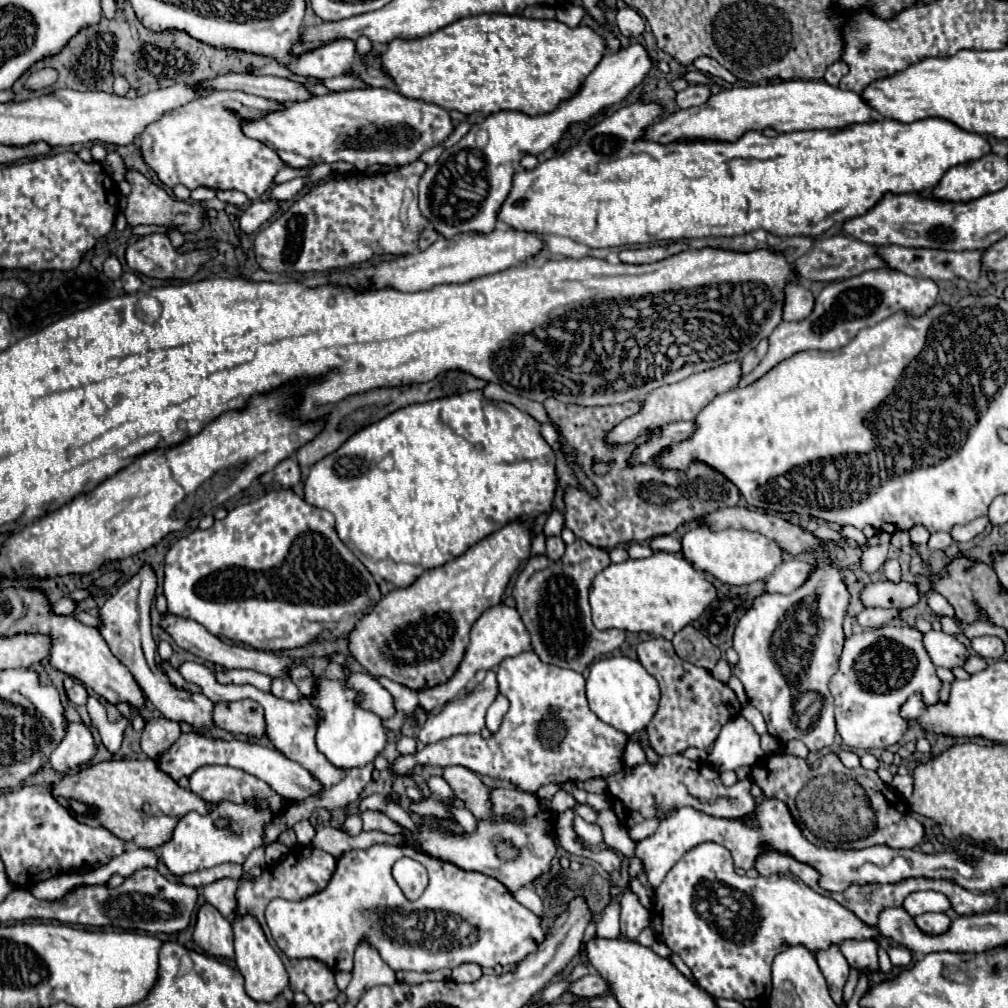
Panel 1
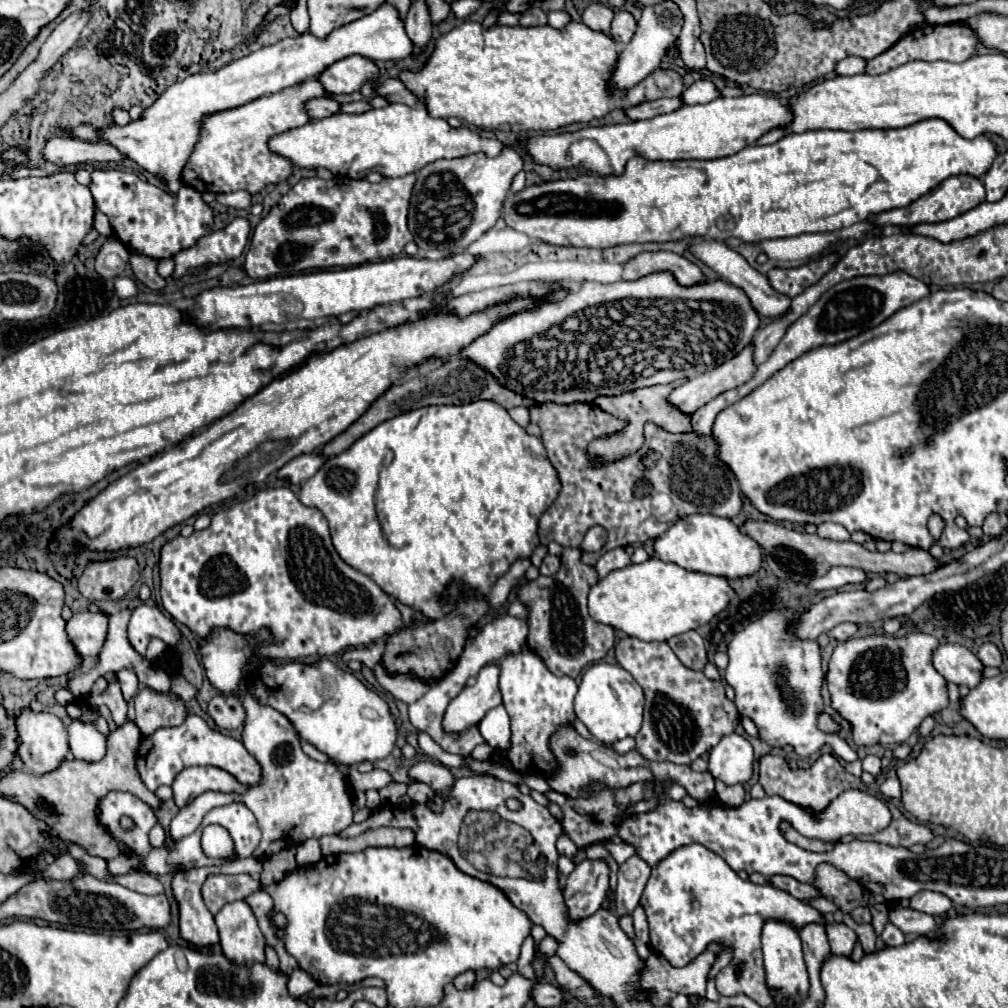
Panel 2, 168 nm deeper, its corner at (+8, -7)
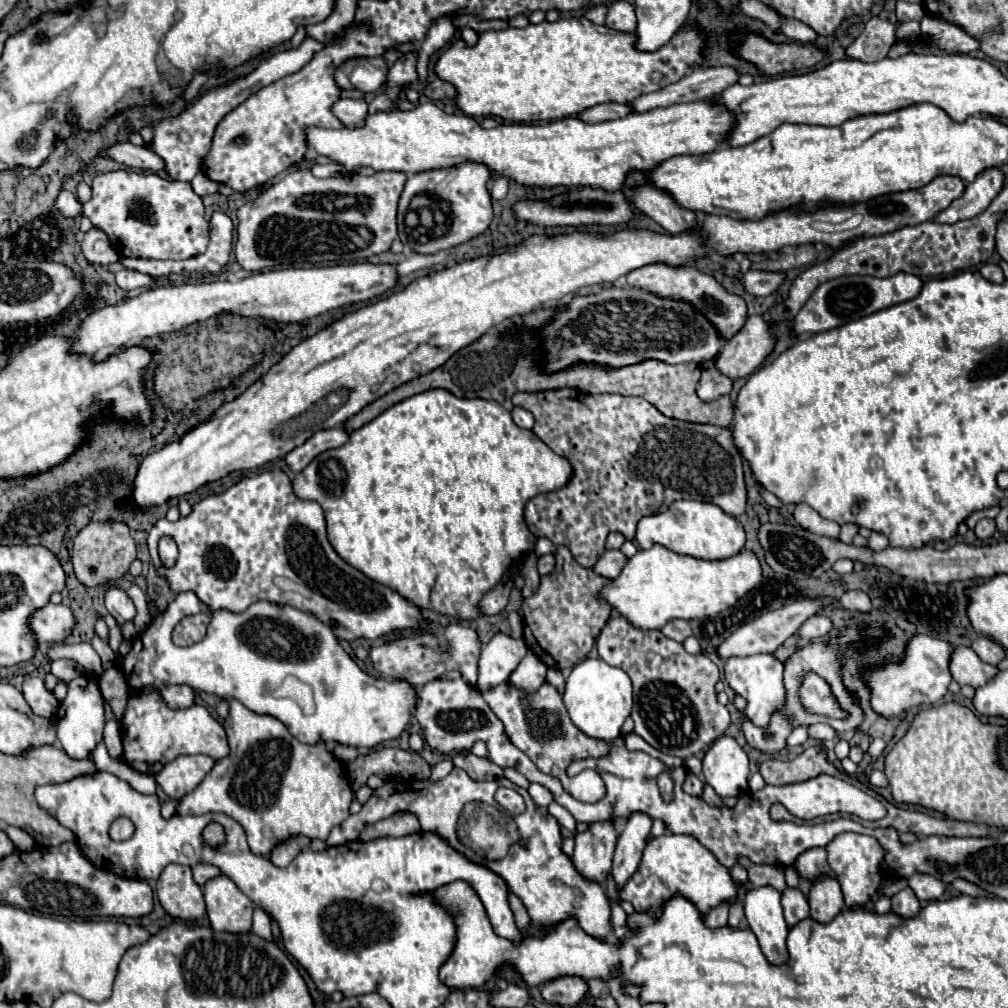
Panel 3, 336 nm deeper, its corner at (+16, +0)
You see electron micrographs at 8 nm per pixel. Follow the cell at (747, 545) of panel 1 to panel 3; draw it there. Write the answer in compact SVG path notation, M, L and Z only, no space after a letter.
M676 501L666 511L640 519L636 541L640 549L662 545L680 555L690 555L706 561L722 561L738 555L744 549L746 533L744 527L732 515L724 513L718 505L702 501Z

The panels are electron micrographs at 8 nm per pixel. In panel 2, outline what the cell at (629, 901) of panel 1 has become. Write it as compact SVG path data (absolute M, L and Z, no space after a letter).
M638 854L618 866L618 888L616 888L616 916L632 914L638 906L642 890L650 878L650 866Z

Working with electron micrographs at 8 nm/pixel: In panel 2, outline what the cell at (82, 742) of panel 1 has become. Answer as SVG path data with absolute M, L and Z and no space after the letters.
M20 708L16 714L16 730L18 730L18 758L24 762L26 772L46 774L60 766L60 762L68 756L68 732L62 720L58 720L50 712L36 712L30 708Z

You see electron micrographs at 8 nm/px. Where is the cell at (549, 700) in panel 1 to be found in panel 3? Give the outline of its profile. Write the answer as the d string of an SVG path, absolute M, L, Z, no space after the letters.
M528 651L526 657L510 673L508 685L516 687L524 693L534 693L546 683L546 669L548 667L532 651Z

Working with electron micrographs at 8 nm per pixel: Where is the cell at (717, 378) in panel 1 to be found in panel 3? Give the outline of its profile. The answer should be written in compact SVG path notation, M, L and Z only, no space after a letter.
M752 315L746 319L744 327L726 341L714 365L722 375L730 379L748 377L762 365L772 349L774 339L768 325L760 315Z

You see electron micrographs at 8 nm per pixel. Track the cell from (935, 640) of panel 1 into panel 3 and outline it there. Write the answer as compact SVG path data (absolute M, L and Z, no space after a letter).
M954 647L950 655L950 673L952 679L960 685L972 685L980 687L988 683L996 675L996 667L980 661L980 657L970 647Z

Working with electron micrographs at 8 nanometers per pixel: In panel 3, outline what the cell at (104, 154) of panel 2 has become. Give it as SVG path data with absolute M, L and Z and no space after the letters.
M128 141L124 143L114 143L108 145L100 151L100 157L114 159L116 163L122 163L126 167L138 167L138 169L150 169L150 171L160 171L164 165L160 165L160 157L152 153L148 147L136 147Z

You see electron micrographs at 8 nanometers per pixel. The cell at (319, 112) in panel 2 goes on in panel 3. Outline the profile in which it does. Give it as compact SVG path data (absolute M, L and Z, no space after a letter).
M338 99L336 105L332 105L332 113L344 125L360 125L368 113L368 105L364 99Z

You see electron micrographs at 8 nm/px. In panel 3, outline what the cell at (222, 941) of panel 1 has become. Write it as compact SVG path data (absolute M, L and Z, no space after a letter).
M166 865L156 883L156 893L160 905L174 919L194 923L206 913L202 889L194 883L192 869L186 865Z

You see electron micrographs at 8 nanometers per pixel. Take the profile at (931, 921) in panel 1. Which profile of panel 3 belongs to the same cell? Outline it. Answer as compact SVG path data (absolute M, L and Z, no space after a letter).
M908 887L892 897L892 913L900 915L900 917L916 917L920 913L920 909L922 909L920 901Z

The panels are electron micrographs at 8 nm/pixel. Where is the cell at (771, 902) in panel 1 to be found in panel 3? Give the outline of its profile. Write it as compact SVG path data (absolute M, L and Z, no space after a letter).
M664 833L652 841L648 841L642 861L634 877L620 889L620 899L630 901L640 913L654 913L656 917L662 913L662 907L672 897L684 897L694 903L700 915L706 915L710 909L720 903L734 903L738 899L738 887L730 875L730 869L720 865L716 857L694 837L688 835L672 835Z

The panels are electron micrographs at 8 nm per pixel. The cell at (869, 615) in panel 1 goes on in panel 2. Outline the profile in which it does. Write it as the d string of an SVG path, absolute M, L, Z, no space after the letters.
M838 624L838 626L834 626L834 628L828 632L828 636L830 636L830 640L844 642L844 640L852 638L856 630L858 630L858 626L856 626L856 624Z

